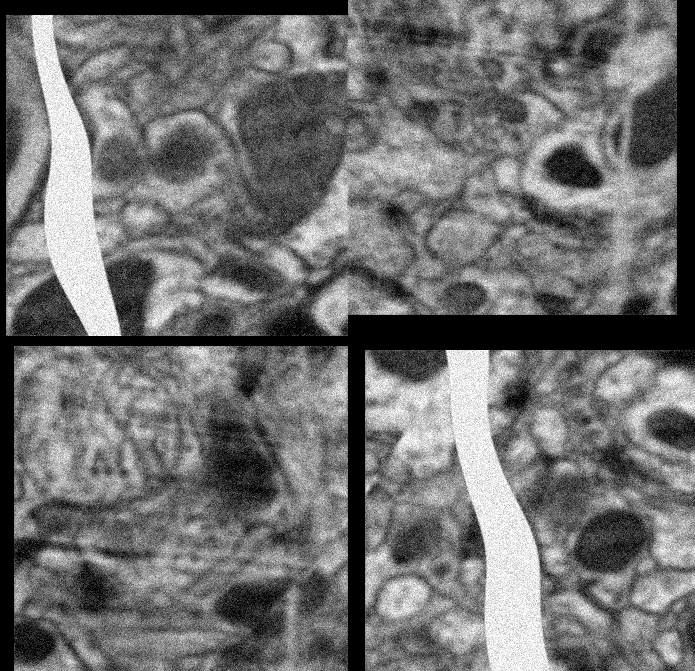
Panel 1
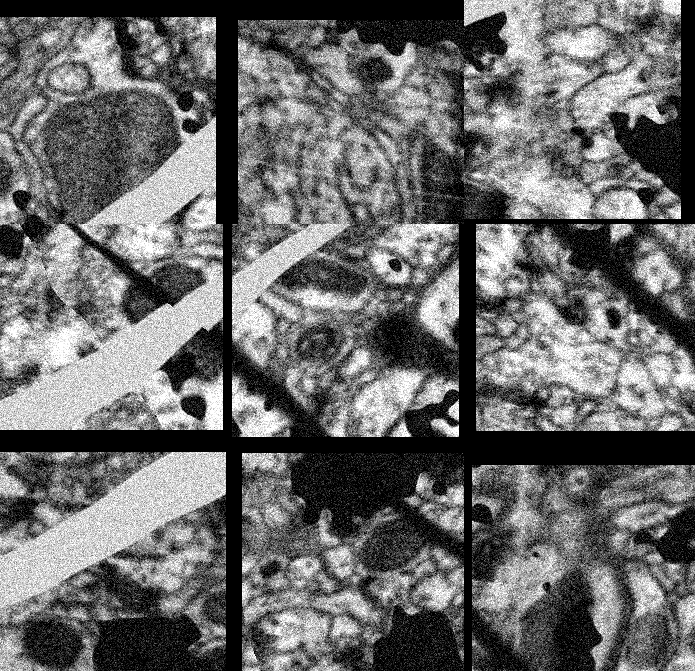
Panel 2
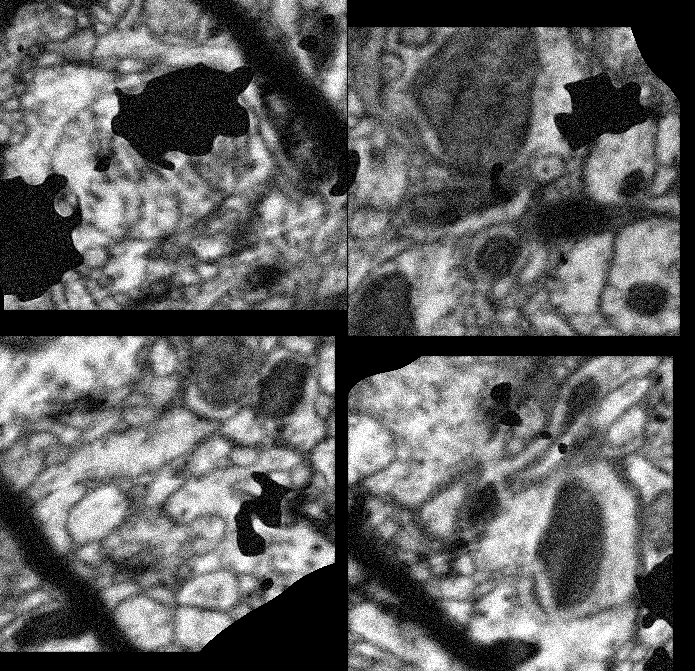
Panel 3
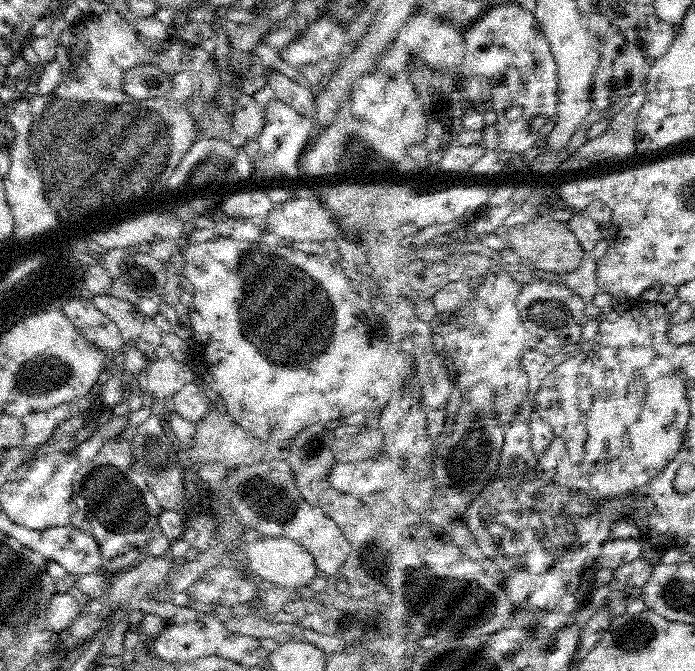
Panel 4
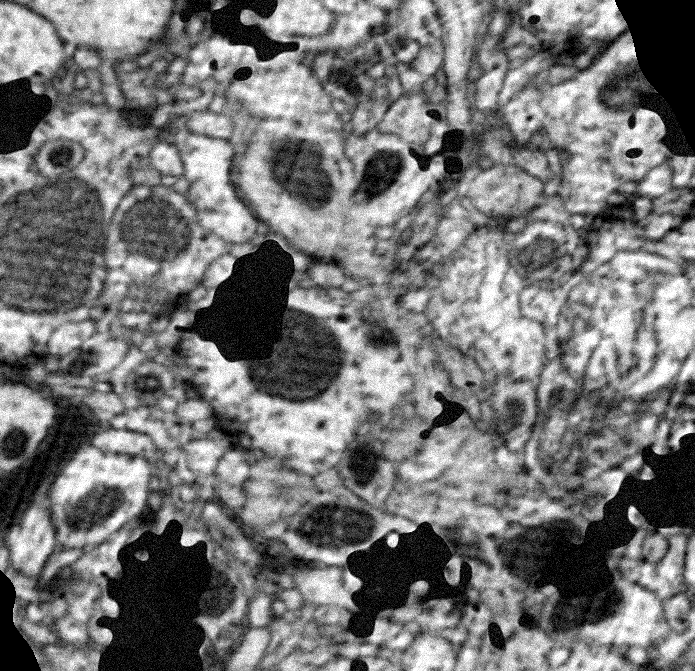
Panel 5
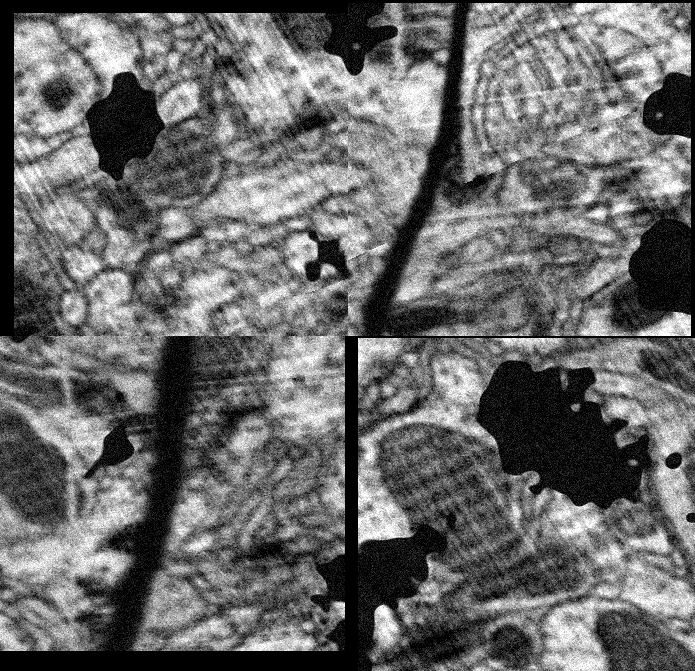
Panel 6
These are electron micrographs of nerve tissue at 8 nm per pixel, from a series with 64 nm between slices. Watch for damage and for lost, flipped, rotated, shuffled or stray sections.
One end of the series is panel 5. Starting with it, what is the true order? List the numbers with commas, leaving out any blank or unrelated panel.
5, 4, 1, 2, 3, 6

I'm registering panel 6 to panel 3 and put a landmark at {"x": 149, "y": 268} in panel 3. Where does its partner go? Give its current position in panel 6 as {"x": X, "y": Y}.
{"x": 650, "y": 184}

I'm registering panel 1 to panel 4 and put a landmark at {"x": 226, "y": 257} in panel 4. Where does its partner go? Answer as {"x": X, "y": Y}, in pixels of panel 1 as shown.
{"x": 160, "y": 271}

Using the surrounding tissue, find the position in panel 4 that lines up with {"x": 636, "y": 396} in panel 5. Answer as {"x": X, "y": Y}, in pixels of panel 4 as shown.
{"x": 589, "y": 490}

